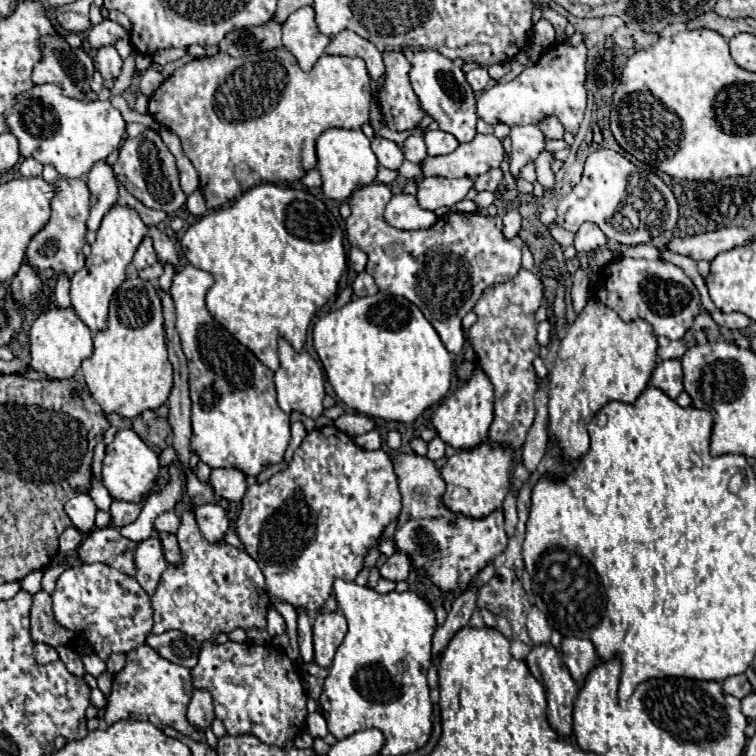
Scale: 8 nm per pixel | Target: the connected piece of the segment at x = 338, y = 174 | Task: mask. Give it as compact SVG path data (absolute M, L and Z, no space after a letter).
M328 128L316 140L316 156L318 156L318 170L322 176L322 190L328 198L346 202L348 196L376 180L378 160L370 148L370 140L364 136L362 130L344 130L344 128Z

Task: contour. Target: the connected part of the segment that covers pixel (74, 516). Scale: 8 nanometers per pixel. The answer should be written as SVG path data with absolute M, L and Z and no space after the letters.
M80 494L74 496L72 500L68 500L68 504L64 506L64 510L68 512L72 524L80 530L80 532L90 532L94 528L94 516L96 516L96 504L88 494Z

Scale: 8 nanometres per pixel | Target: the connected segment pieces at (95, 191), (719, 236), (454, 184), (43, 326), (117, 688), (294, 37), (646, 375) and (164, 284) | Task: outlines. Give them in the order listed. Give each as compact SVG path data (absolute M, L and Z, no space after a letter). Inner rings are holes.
M102 160L92 168L92 172L86 178L90 188L90 218L88 218L88 230L98 230L104 214L110 210L110 206L116 204L118 198L118 182L114 176L112 166Z
M722 228L716 232L706 232L698 236L686 236L686 238L672 238L666 242L666 248L674 254L688 256L692 260L706 260L712 262L720 252L732 250L736 246L742 246L746 242L754 240L754 234L744 228Z
M438 176L422 178L416 198L420 206L426 210L436 210L440 206L454 206L456 202L466 198L472 184L474 184L474 178L470 176L456 178L456 180L438 178Z
M50 306L44 310L32 324L30 328L30 366L34 370L40 370L48 374L50 380L64 380L72 378L76 370L80 368L82 360L92 356L92 332L90 328L76 316L76 310L72 306L60 308L60 306Z
M142 644L140 648L126 654L126 666L118 674L114 674L104 720L108 726L124 718L148 720L160 730L166 726L172 726L184 736L190 736L194 740L204 740L204 732L196 730L186 718L186 708L192 696L192 690L194 686L192 686L188 668L164 660L148 644Z
M304 6L282 24L282 44L298 60L302 70L310 70L322 56L330 38L316 30L312 6Z
M594 298L588 300L562 338L550 376L548 436L558 440L562 456L576 460L588 452L586 426L608 400L632 404L642 394L656 368L656 348L658 340L652 324L646 320L624 322L612 308Z
M170 264L164 265L164 272L158 279L158 285L162 290L165 292L169 292L171 284L172 284L172 278L175 274L175 269Z

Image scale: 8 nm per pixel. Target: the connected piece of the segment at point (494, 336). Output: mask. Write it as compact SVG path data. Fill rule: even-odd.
M522 268L512 280L484 290L474 308L478 320L468 330L468 342L476 352L476 364L488 374L496 392L494 420L488 438L512 450L524 444L526 432L536 416L534 392L538 390L538 378L532 362L538 356L540 344L536 342L534 312L542 304L542 290L540 276Z

